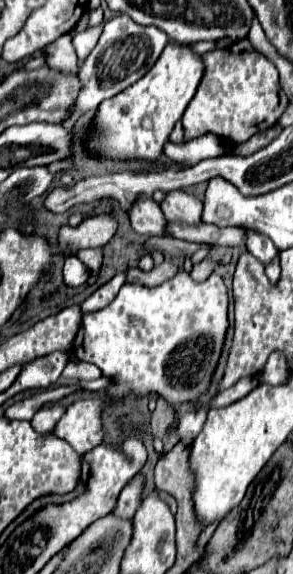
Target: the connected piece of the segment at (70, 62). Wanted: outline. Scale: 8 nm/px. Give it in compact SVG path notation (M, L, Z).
M63 34L53 44L49 44L45 52L47 52L47 66L59 70L65 76L75 76L79 72L79 60L71 46L69 34Z

